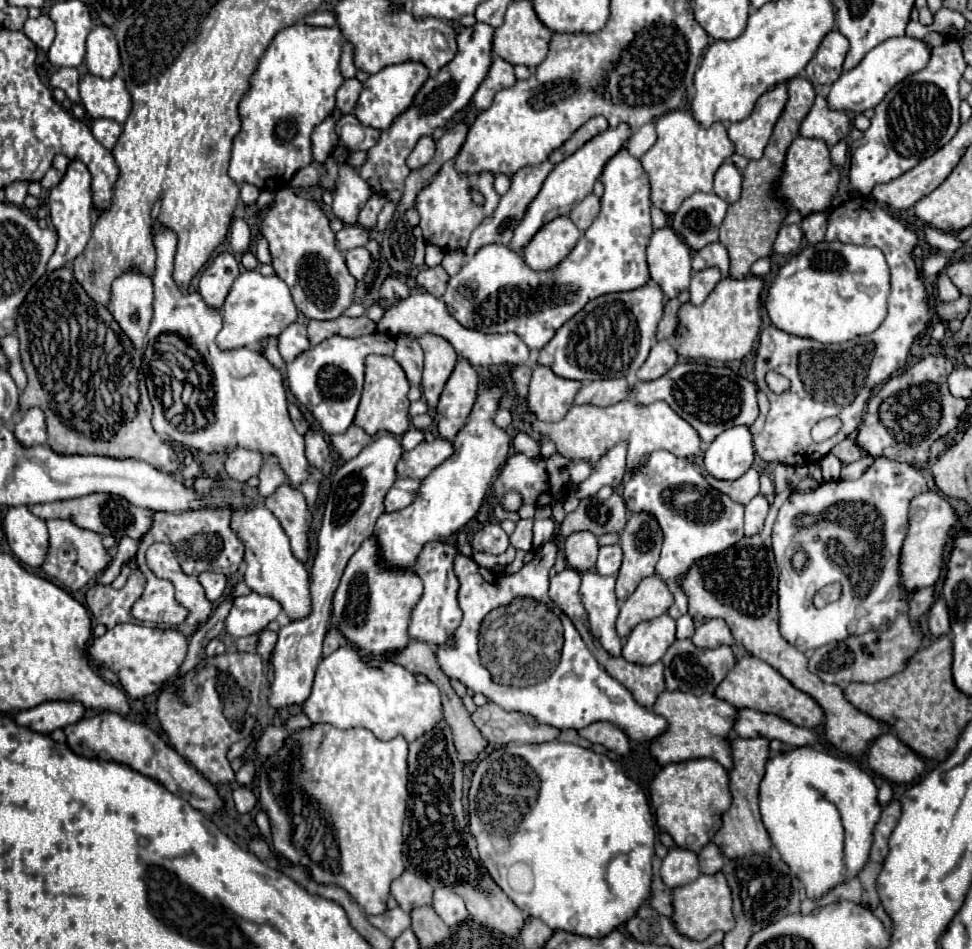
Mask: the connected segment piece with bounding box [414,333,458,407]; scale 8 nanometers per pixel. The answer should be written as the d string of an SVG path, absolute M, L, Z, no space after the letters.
M424 333L422 337L414 337L424 351L424 377L422 377L422 393L430 407L436 407L438 397L448 381L458 355L452 345L434 333Z

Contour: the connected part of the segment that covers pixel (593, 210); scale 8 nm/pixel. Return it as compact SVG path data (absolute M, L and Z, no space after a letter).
M588 195L578 207L572 209L570 219L584 233L594 223L594 219L598 217L598 213L600 213L600 197Z

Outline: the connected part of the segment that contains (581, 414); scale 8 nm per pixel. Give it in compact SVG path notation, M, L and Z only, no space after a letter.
M512 365L510 367L510 381L514 383L516 397L522 399L522 403L516 407L518 417L520 417L520 421L528 423L534 433L538 433L546 439L552 439L556 443L556 449L560 453L564 453L566 457L596 461L596 457L600 457L600 453L604 453L604 449L612 447L620 439L628 441L628 457L626 457L628 469L636 467L640 463L642 455L650 455L660 449L666 449L666 451L674 453L676 457L702 455L698 433L682 417L678 417L664 401L656 401L650 405L640 405L636 401L620 401L620 403L608 405L608 407L584 403L584 405L572 405L568 409L568 413L556 423L542 421L536 417L536 413L526 403L530 375L532 375L532 369L528 365Z

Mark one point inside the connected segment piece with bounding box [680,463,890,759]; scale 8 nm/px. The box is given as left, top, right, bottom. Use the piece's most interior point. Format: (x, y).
(740, 585)

